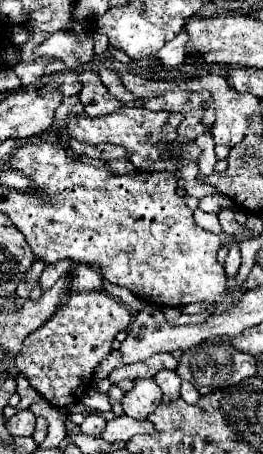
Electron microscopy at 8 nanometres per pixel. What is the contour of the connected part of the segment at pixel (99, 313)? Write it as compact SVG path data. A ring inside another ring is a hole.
M70 292L66 304L36 332L32 332L16 356L20 374L56 408L80 402L90 388L96 366L110 354L112 340L120 330L128 330L130 310L108 292Z

